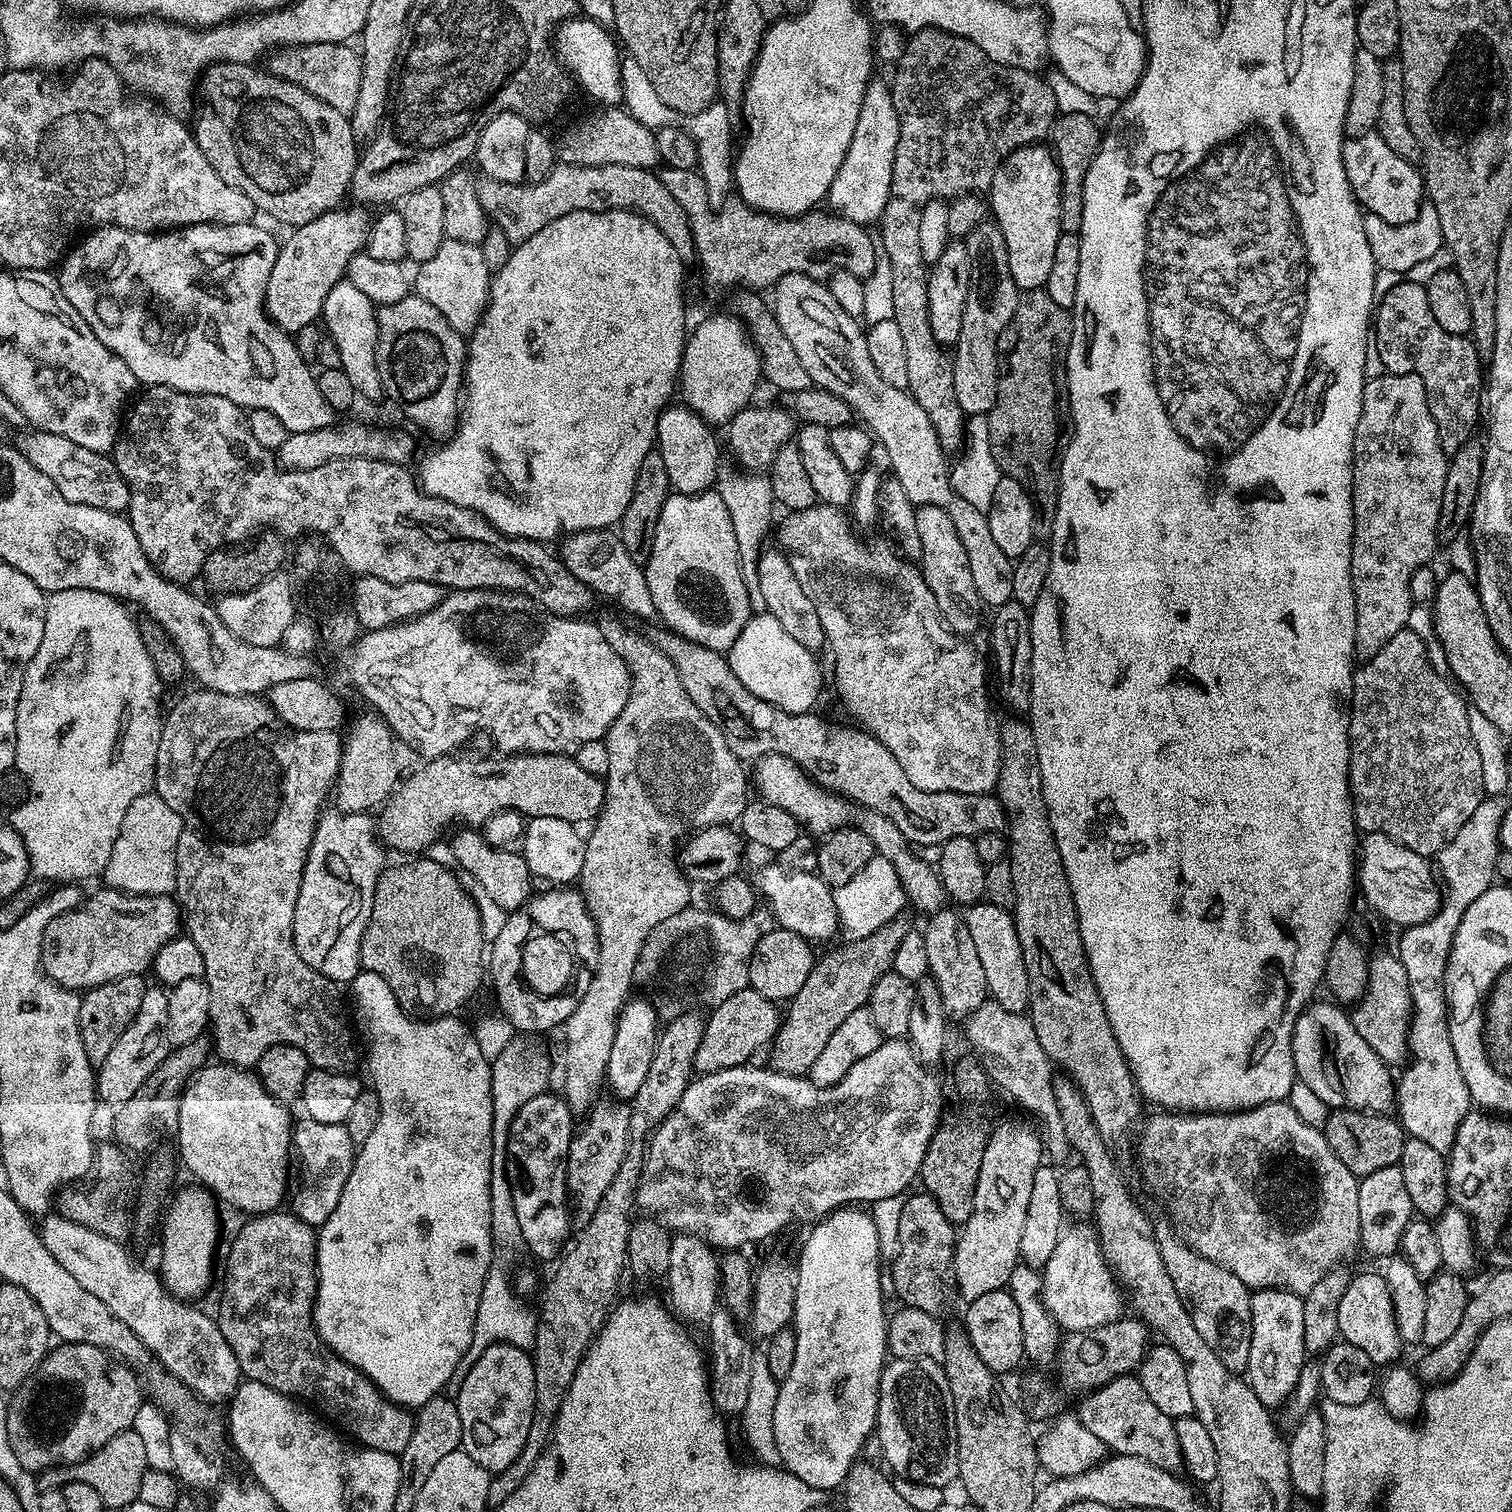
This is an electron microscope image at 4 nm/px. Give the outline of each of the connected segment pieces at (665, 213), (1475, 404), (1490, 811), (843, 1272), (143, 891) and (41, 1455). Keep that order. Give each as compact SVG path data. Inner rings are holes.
M556 163L542 178L542 182L529 184L521 182L510 184L487 178L476 180L476 197L482 210L488 215L495 227L505 232L512 246L526 242L526 238L534 238L542 226L550 226L554 218L562 218L562 214L575 212L609 212L615 208L626 208L644 216L674 246L674 250L685 262L695 261L696 247L690 230L690 222L686 218L686 210L678 206L674 194L662 186L659 175L647 168L634 166L578 166L577 164Z
M1396 284L1384 297L1379 297L1378 303L1374 308L1374 347L1378 350L1378 354L1382 356L1385 373L1393 372L1413 372L1418 374L1418 378L1422 378L1422 382L1426 386L1426 394L1428 395L1428 405L1430 406L1430 414L1434 418L1434 422L1438 426L1438 434L1440 435L1440 445L1445 454L1451 454L1458 451L1463 444L1473 437L1472 430L1476 426L1476 419L1482 416L1482 359L1481 353L1478 351L1475 343L1468 336L1455 336L1454 334L1446 334L1446 330L1442 330L1442 326L1438 326L1438 322L1434 322L1434 314L1430 314L1430 302L1426 298L1426 290L1424 284Z
M1500 798L1484 799L1478 810L1474 810L1474 814L1462 822L1462 830L1458 830L1458 834L1454 834L1454 838L1450 838L1450 842L1446 842L1446 846L1436 853L1434 868L1444 891L1440 897L1440 908L1425 924L1410 925L1399 933L1398 955L1402 966L1406 968L1412 1011L1408 1025L1410 1059L1403 1069L1405 1072L1395 1081L1394 1112L1401 1128L1411 1139L1427 1142L1433 1150L1445 1154L1454 1146L1458 1126L1473 1107L1473 1102L1450 1042L1444 973L1448 968L1448 954L1458 930L1458 922L1462 922L1462 914L1466 914L1468 907L1486 889L1493 887L1493 877L1480 876L1480 872L1492 874L1495 870L1495 856L1501 850L1500 822L1506 807L1505 801L1502 801Z
M845 1206L828 1213L819 1222L813 1223L811 1225L812 1233L805 1238L804 1249L800 1252L800 1265L795 1265L794 1268L796 1297L791 1322L791 1327L796 1334L794 1367L791 1368L790 1374L786 1374L786 1378L780 1381L778 1402L774 1402L774 1442L778 1446L779 1463L808 1490L839 1489L848 1477L848 1471L852 1469L852 1465L861 1459L860 1451L864 1448L864 1439L873 1435L876 1426L881 1365L885 1363L886 1357L889 1355L889 1313L884 1312L884 1292L880 1289L880 1232L876 1229L875 1222L864 1211L865 1209L860 1206Z
M155 791L147 792L130 802L114 850L102 874L103 883L119 892L134 896L171 895L176 889L176 848L184 823L181 816L172 810Z
M61 1343L56 1347L37 1366L35 1374L15 1391L13 1396L16 1397L12 1396L8 1405L6 1429L10 1445L28 1474L39 1474L47 1468L60 1465L76 1464L102 1450L102 1446L106 1446L114 1434L122 1434L131 1429L135 1414L146 1400L140 1389L141 1377L109 1352L89 1344Z

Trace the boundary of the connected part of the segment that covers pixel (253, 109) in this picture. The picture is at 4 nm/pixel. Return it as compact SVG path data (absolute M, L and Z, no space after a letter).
M225 60L204 69L198 81L198 103L194 108L194 117L196 116L194 135L198 142L198 150L202 150L202 154L206 154L206 162L210 162L210 166L214 166L214 174L218 174L218 178L222 178L222 182L226 182L226 186L230 186L234 190L242 190L242 194L246 194L246 198L250 198L250 202L254 202L257 213L264 215L265 212L266 215L273 216L274 219L281 220L284 224L292 224L291 226L314 222L314 218L341 207L343 200L340 199L343 196L347 197L352 187L352 175L358 159L358 141L351 132L351 122L345 113L334 110L334 106L326 106L326 102L314 98L314 94L306 94L306 90L302 90L282 78L272 76L266 70L255 72L254 69L252 64L235 64Z

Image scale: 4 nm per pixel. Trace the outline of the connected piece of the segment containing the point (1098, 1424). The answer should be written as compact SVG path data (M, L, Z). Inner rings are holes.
M1135 1375L1119 1376L1085 1395L1078 1410L1079 1420L1090 1433L1100 1438L1112 1454L1145 1459L1154 1466L1176 1470L1181 1467L1180 1447L1173 1417L1162 1414L1150 1402Z

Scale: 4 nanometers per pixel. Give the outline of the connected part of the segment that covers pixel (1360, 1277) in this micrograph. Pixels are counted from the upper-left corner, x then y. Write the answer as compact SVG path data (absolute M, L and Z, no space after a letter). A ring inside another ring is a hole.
M1379 1271L1353 1275L1339 1303L1337 1330L1343 1343L1358 1346L1358 1350L1366 1353L1377 1366L1391 1365L1399 1357L1396 1355L1402 1349L1402 1341L1394 1322L1394 1306L1390 1302L1390 1290Z

